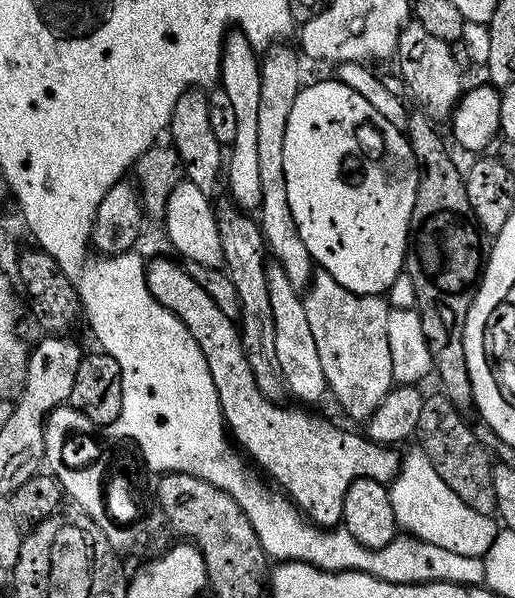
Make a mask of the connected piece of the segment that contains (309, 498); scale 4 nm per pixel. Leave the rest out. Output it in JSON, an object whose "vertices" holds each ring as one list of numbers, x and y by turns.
{"vertices":[[165,257,155,258,150,265,148,262,143,272,146,290,161,305,172,309,183,329,185,324,184,332,193,336,201,352,198,353,200,360,205,361,207,371,211,371,221,414,225,416,225,427,232,440,240,446,244,456,314,525,337,527,342,524,341,504,347,495,347,487,351,487,355,479,366,477,391,483,397,478,402,454,396,453,396,448,378,445,360,432,341,430,321,417,308,417,304,408,288,409,281,405,285,403,265,397,255,383,255,375,251,375,234,318,213,308,211,295,207,295,203,287,192,283,169,285,169,261]]}

